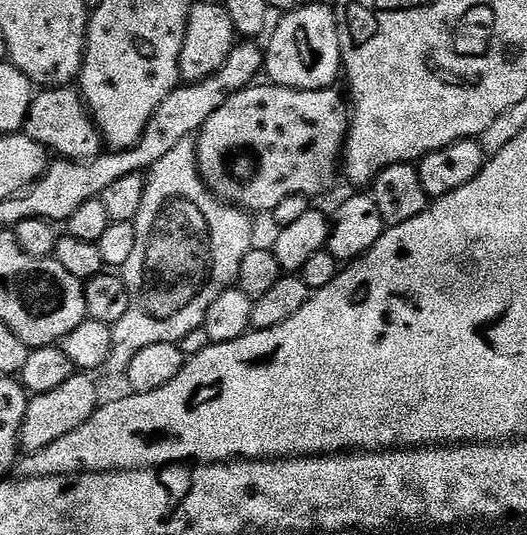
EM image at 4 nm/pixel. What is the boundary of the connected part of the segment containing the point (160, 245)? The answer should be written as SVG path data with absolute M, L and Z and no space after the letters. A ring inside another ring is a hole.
M187 141L176 145L176 149L172 149L165 157L160 157L160 161L156 161L156 165L151 167L145 176L145 187L143 189L143 200L140 201L140 209L136 213L133 224L136 233L136 245L132 248L132 254L128 256L128 261L121 267L120 274L128 289L128 297L130 304L128 305L128 313L124 313L124 317L120 317L120 321L116 321L112 325L112 353L110 354L109 370L125 373L128 365L132 365L132 357L136 357L136 353L140 353L140 349L144 349L148 345L160 345L161 343L181 344L182 339L186 339L194 330L201 328L206 322L206 314L208 308L212 306L212 301L216 301L216 297L220 297L220 293L224 293L232 286L235 286L240 273L240 261L244 261L244 257L255 246L254 243L254 223L249 214L240 207L227 205L214 195L206 182L202 179L202 174L198 171L198 153L193 142Z

